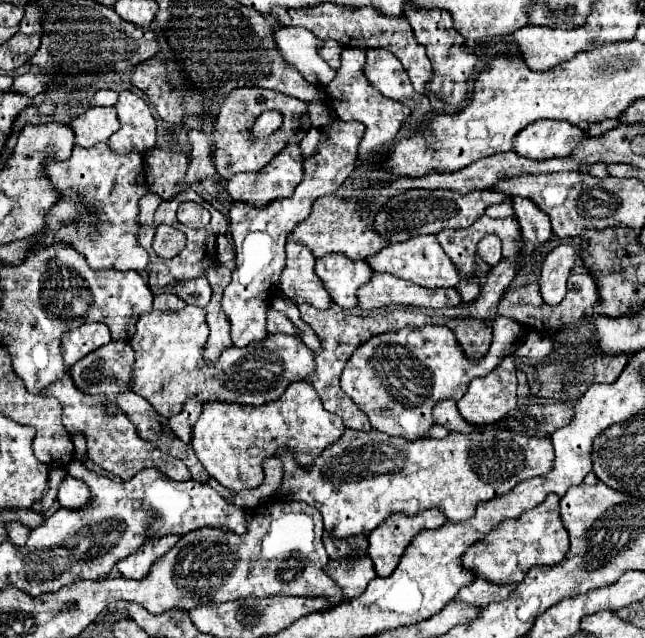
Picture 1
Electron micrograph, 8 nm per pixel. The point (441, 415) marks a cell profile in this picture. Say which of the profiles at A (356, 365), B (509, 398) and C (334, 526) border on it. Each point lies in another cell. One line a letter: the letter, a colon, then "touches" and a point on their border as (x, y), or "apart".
A: touches (438, 403)
B: touches (464, 419)
C: touches (469, 432)

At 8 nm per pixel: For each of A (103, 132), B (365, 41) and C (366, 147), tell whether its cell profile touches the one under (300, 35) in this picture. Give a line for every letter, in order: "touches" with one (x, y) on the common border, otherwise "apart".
A: apart
B: touches (304, 27)
C: touches (331, 80)

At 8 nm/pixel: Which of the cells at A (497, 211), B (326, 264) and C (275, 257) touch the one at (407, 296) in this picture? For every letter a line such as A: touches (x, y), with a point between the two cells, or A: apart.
A: apart
B: touches (362, 287)
C: apart

